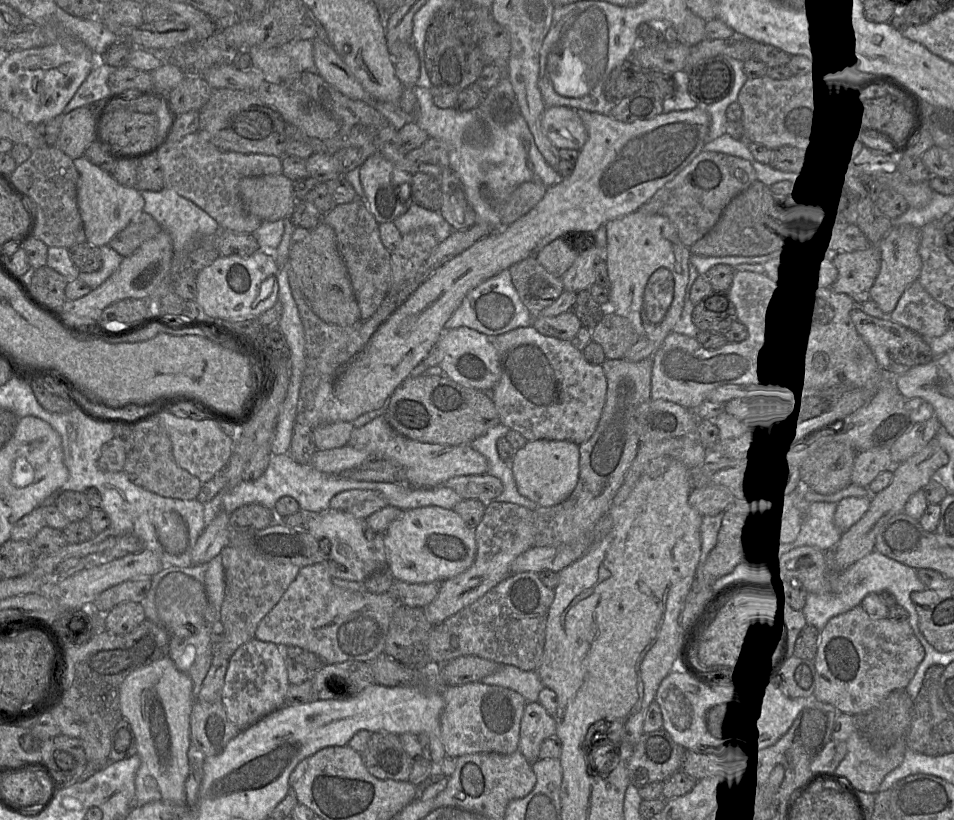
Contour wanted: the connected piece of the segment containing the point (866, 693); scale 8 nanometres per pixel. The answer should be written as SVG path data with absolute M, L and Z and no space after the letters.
M861 606L831 618L819 633L819 644L813 661L816 685L813 697L831 704L839 713L860 716L877 706L892 691L905 689L925 657L925 650L909 621L872 618Z

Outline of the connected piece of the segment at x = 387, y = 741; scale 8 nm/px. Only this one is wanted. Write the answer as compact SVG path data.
M387 731L373 732L366 749L360 754L368 772L374 777L408 781L413 760L404 751L397 734Z

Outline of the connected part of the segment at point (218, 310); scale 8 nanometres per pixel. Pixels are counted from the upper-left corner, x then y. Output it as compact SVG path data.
M257 251L249 257L219 256L211 265L196 274L195 303L212 319L245 321L258 318L278 301L278 265L274 252Z

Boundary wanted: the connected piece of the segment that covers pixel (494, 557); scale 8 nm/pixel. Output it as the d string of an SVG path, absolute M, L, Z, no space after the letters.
M492 501L474 530L476 553L472 565L464 572L442 581L437 596L423 608L426 619L437 625L473 604L510 575L511 563L534 545L531 510L513 503Z

